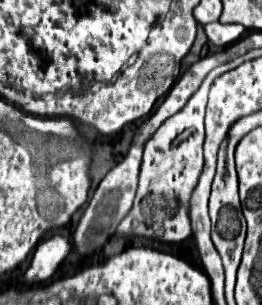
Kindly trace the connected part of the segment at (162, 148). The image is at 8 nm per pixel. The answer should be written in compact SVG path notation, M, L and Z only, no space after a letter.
M228 64L214 68L204 78L196 94L186 102L186 106L180 112L176 112L172 118L168 118L146 142L136 198L130 212L118 224L118 230L116 230L118 234L138 234L146 238L164 240L164 242L182 242L192 234L190 216L188 216L190 192L186 192L186 188L188 188L188 182L198 182L202 166L204 166L202 142L205 140L204 118L208 88L218 76L222 76L228 70L230 70Z

